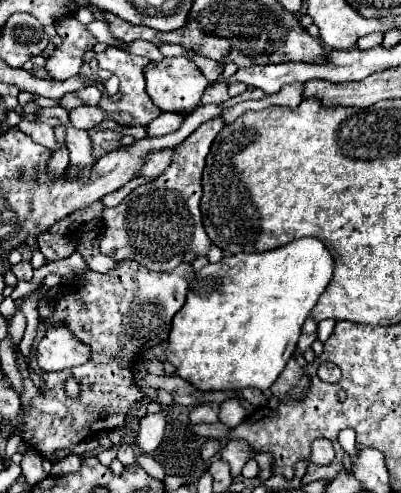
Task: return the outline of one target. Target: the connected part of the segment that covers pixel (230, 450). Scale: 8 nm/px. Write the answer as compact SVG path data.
M230 440L230 442L222 448L220 458L222 458L226 464L230 464L232 476L238 476L250 454L252 454L252 450L250 450L250 446L246 444L246 440Z

